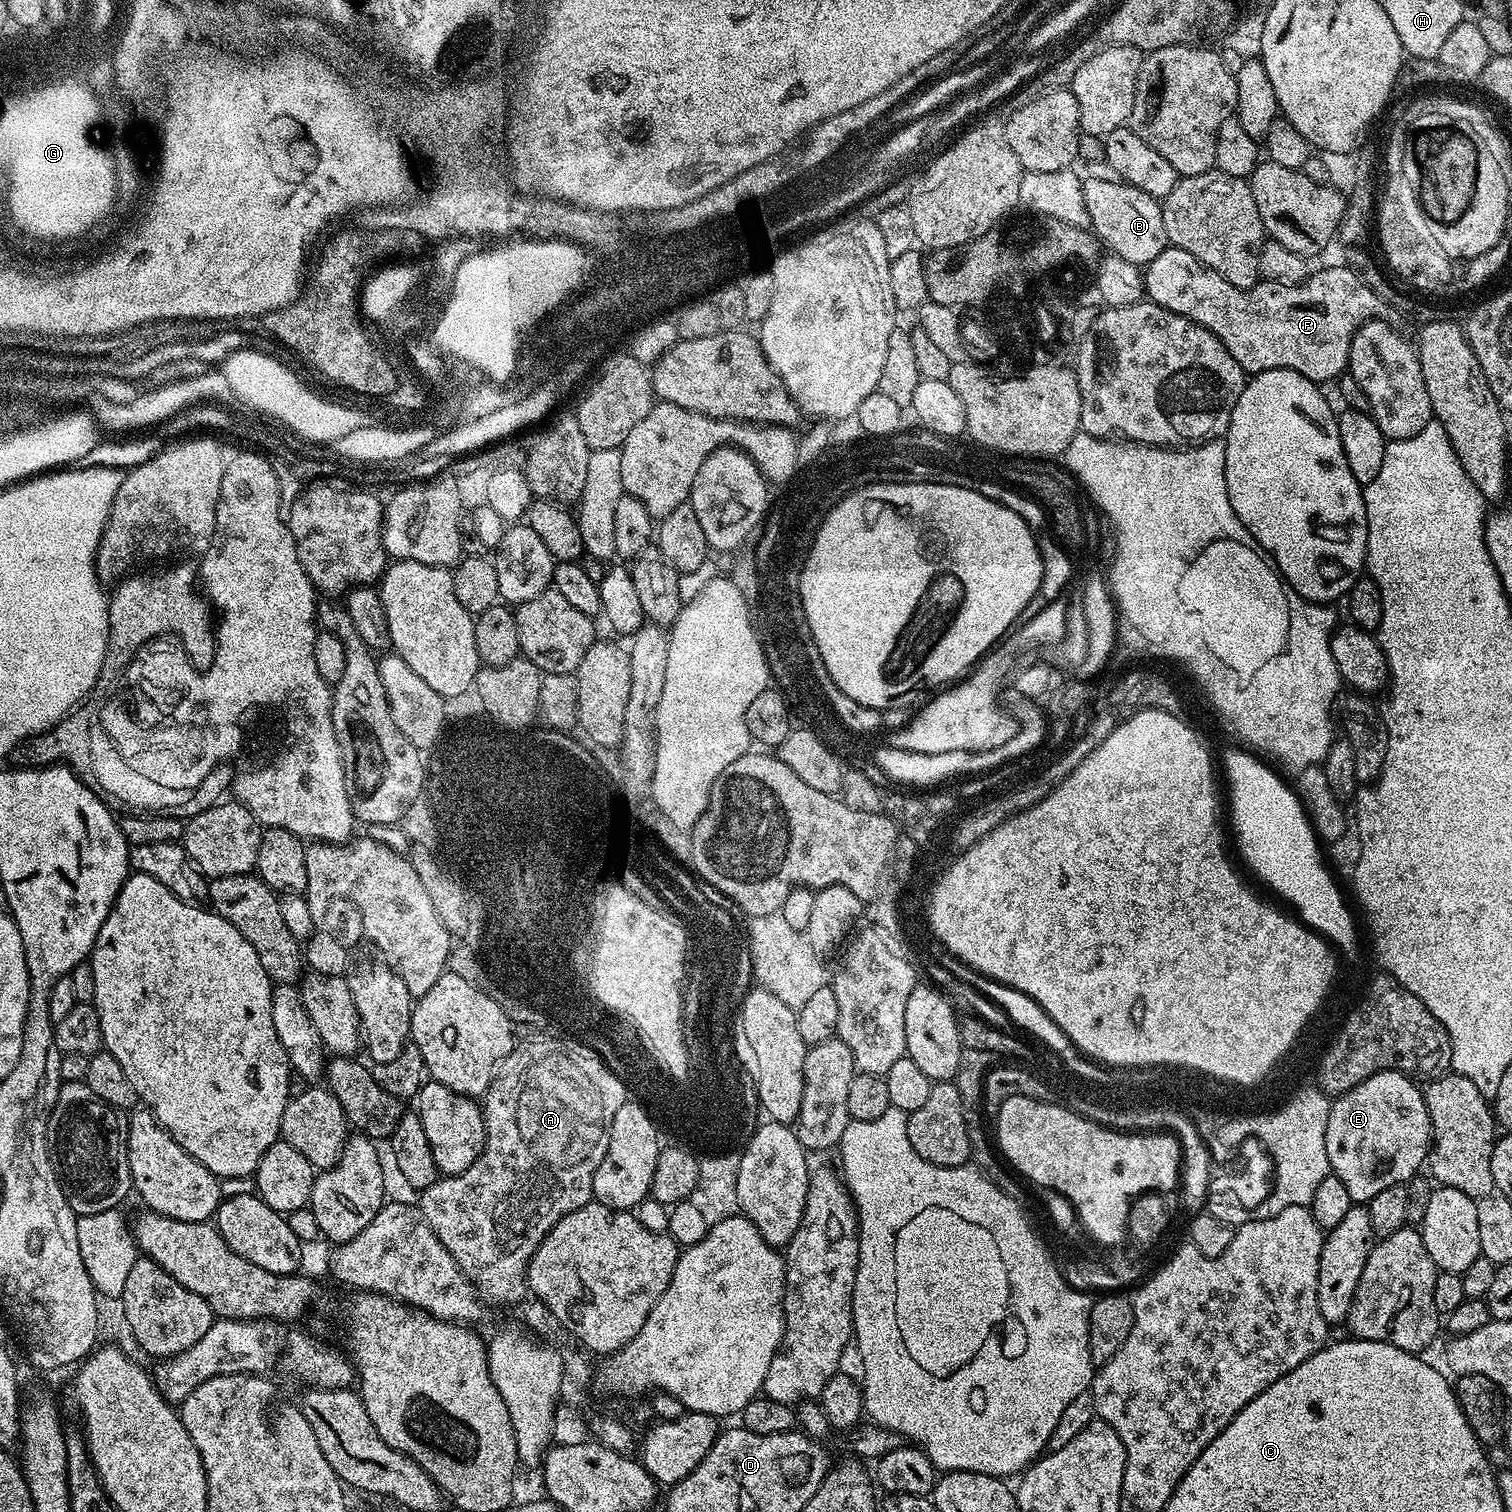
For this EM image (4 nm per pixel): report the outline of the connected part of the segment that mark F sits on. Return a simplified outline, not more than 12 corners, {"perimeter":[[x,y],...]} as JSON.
{"perimeter":[[1166,247],[1151,303],[1210,330],[1246,374],[1347,369],[1386,304],[1351,267],[1239,288]]}

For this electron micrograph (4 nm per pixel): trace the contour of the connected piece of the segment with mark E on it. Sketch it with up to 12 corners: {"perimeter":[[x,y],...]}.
{"perimeter":[[1379,1072],[1332,1100],[1326,1158],[1354,1202],[1425,1167],[1421,1085]]}

